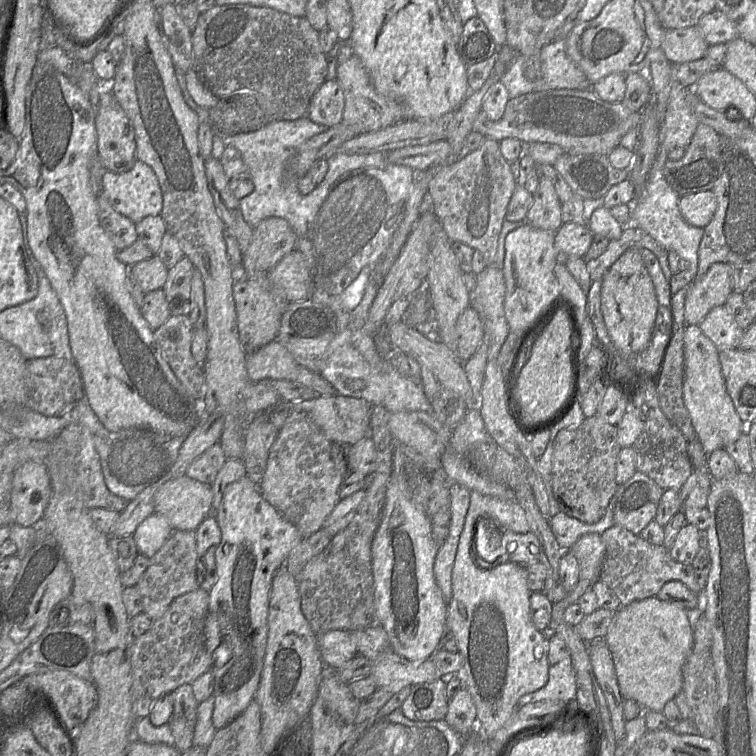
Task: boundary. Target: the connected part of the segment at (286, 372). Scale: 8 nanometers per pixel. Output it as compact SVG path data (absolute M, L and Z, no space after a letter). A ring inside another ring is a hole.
M277 340L247 354L245 366L249 382L263 379L287 380L312 389L316 395L338 395L334 387L319 373L300 366Z

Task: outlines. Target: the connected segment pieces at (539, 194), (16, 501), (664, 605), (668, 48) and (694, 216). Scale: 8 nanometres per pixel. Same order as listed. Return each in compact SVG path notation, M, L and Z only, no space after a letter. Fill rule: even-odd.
M544 174L539 176L538 188L533 193L526 220L537 228L550 231L557 231L563 223L561 202L552 181Z
M27 461L20 465L12 480L12 522L33 526L43 517L51 494L51 479L44 462Z
M656 596L633 601L616 611L605 639L624 699L636 701L645 710L663 712L665 704L682 689L682 667L693 648L687 609Z
M696 25L666 29L661 48L671 63L683 63L704 58L709 46Z
M712 190L683 195L679 200L679 210L690 225L704 228L713 218L717 200Z

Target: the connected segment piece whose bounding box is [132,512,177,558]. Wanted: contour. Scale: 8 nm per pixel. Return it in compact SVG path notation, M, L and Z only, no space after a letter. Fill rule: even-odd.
M154 512L138 525L132 537L139 553L150 558L161 548L173 530L177 529L173 529L165 516Z

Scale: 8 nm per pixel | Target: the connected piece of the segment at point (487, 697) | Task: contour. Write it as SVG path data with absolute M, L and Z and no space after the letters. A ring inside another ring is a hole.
M470 491L469 507L465 516L463 530L459 537L458 547L457 547L454 565L452 569L452 578L451 578L452 597L449 600L447 605L446 628L456 638L457 645L458 645L458 652L463 657L463 667L459 673L456 673L456 675L460 675L460 678L462 678L462 686L468 690L476 706L476 712L477 712L476 730L482 733L483 736L485 736L486 738L489 738L489 737L492 737L500 728L502 728L507 723L507 721L520 708L520 707L517 707L517 703L520 697L522 697L525 694L534 692L546 684L548 680L548 669L550 665L548 661L548 650L549 650L548 640L545 634L535 627L531 617L531 610L530 610L531 591L527 584L526 567L521 564L510 562L510 561L497 563L496 561L499 559L497 556L497 552L494 552L491 555L491 557L489 557L490 561L485 560L482 556L480 556L482 559L477 559L473 551L473 548L475 545L475 539L477 538L477 535L476 535L477 523L480 519L482 519L482 522L484 524L489 524L491 526L494 526L504 533L508 531L512 531L516 533L527 533L530 531L530 528L528 525L528 521L526 518L526 513L524 509L515 499L502 499L498 497L483 495L477 491Z

